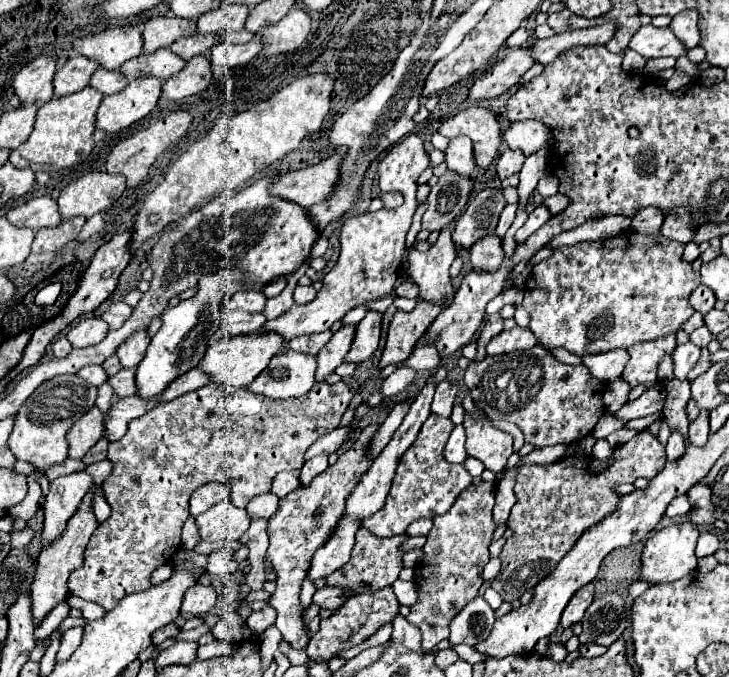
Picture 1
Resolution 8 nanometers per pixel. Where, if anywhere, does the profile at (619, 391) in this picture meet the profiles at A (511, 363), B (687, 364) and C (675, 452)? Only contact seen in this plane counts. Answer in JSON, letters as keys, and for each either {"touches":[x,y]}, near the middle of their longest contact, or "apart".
{"A":{"touches":[602,399]},"B":"apart","C":"apart"}

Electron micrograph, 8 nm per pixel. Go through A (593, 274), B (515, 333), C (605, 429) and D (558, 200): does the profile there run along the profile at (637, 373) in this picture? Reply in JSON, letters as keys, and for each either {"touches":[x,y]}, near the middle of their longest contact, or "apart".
{"A":{"touches":[651,340]},"B":"apart","C":"apart","D":"apart"}

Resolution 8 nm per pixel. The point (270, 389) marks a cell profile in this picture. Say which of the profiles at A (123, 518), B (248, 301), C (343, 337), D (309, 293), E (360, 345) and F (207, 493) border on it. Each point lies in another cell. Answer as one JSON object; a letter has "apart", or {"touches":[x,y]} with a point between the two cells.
{"A":{"touches":[280,398]},"B":"apart","C":{"touches":[315,369]},"D":"apart","E":"apart","F":"apart"}

